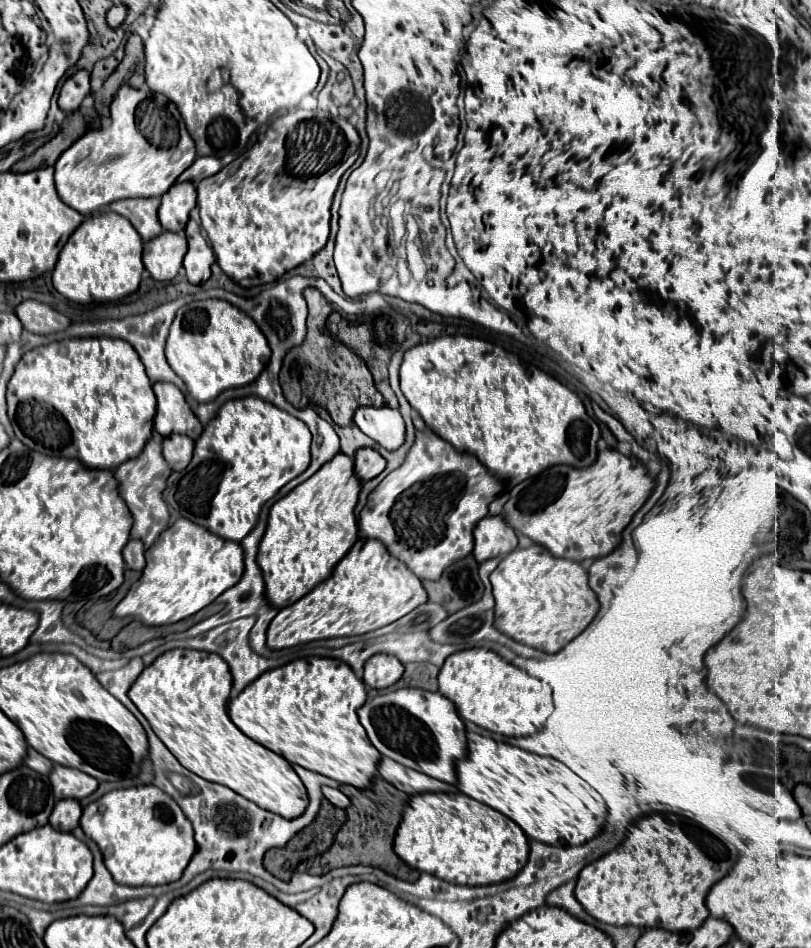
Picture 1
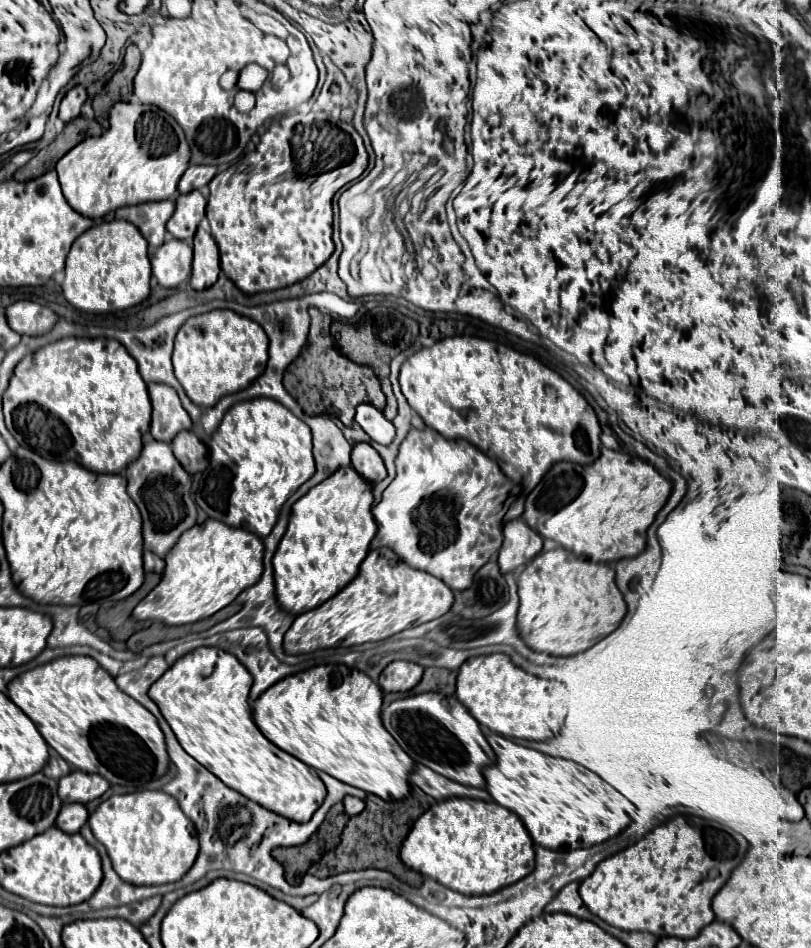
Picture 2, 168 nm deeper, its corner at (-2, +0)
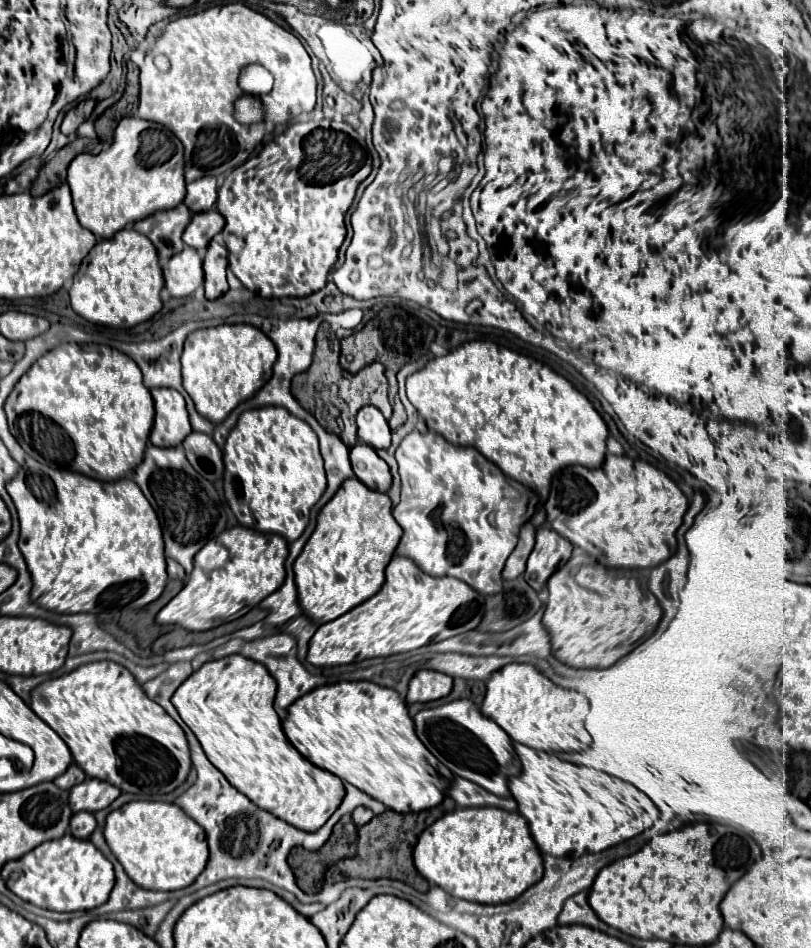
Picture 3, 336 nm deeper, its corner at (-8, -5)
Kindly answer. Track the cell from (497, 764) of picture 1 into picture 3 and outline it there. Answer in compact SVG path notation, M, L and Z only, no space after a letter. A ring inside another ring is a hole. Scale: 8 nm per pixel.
M518 742L514 750L520 758L522 772L508 778L508 788L518 802L518 812L528 820L534 842L544 854L582 856L588 852L602 852L652 826L652 818L642 808L620 802L600 784L594 770L564 762L548 752L532 750Z

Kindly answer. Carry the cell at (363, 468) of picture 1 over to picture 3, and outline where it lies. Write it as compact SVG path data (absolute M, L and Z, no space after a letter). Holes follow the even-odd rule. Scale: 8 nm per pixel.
M356 444L350 448L350 462L356 478L362 480L368 488L376 492L386 492L390 488L392 476L388 464L368 444Z

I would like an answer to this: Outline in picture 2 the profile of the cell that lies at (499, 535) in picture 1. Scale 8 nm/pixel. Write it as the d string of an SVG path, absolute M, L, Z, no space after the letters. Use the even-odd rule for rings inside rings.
M522 519L508 521L504 525L504 543L498 553L502 573L512 573L520 565L526 565L542 551L544 539L532 531Z

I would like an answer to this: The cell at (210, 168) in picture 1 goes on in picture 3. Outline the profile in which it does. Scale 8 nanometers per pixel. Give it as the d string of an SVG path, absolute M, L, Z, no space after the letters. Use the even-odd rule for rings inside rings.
M202 176L186 186L186 198L184 204L190 208L190 212L202 212L210 210L216 202L216 178L214 176Z

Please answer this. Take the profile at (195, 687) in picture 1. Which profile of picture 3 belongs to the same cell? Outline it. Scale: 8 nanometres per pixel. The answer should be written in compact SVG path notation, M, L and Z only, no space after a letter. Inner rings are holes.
M230 654L192 672L174 692L172 704L198 738L206 758L238 792L280 820L314 832L342 802L344 786L334 774L310 764L286 740L272 706L274 692L274 678L262 664Z

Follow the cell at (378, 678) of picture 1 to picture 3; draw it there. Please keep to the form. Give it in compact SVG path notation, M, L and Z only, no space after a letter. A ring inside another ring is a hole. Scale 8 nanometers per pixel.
M418 670L410 682L408 682L408 692L406 692L406 702L432 702L438 698L448 696L452 690L452 678L436 672L436 670Z

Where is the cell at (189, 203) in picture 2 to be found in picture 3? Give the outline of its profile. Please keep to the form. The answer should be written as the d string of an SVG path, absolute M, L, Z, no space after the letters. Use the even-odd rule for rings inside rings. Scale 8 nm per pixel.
M204 210L192 216L190 224L186 226L182 240L186 246L196 248L196 250L204 250L206 244L222 230L224 226L224 218L218 210Z

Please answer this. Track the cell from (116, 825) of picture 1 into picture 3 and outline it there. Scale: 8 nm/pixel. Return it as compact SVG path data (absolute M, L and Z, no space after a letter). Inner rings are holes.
M134 800L106 818L104 838L132 882L146 890L180 890L204 870L208 842L204 830L176 804Z

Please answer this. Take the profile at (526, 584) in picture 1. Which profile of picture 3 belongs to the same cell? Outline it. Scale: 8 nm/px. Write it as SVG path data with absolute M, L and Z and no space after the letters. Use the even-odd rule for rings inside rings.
M586 554L572 556L568 562L564 562L546 582L548 600L542 614L542 626L548 630L554 658L572 668L608 668L618 658L628 654L640 640L650 636L662 616L662 610L654 596L650 596L644 588L646 576L646 570L642 574L642 570L604 568Z

